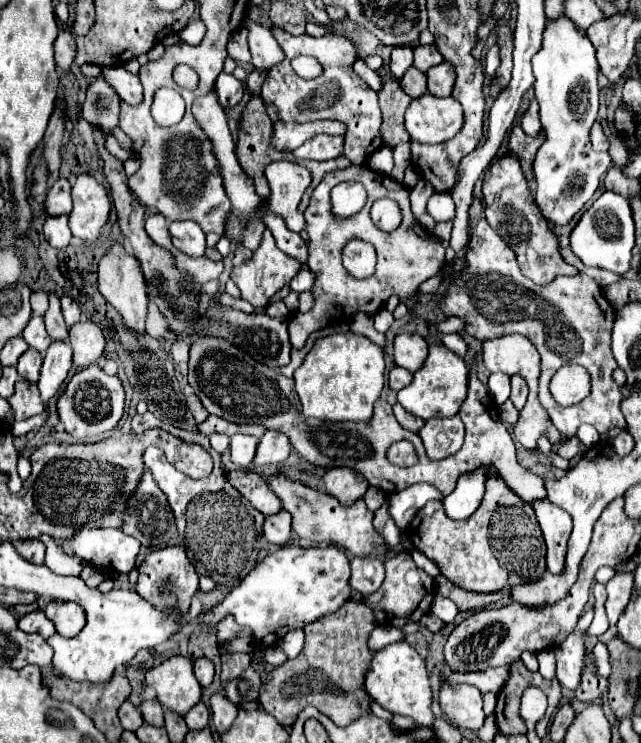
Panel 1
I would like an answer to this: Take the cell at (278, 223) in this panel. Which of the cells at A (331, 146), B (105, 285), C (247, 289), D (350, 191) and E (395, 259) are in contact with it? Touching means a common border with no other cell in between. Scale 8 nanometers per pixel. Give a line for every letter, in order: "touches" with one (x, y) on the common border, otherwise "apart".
A: apart
B: apart
C: touches (282, 250)
D: apart
E: touches (308, 253)

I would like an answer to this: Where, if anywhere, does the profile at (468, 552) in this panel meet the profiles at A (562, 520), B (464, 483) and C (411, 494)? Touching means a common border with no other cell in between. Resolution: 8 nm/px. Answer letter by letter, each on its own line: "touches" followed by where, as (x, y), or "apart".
A: touches (541, 534)
B: touches (472, 512)
C: touches (419, 510)

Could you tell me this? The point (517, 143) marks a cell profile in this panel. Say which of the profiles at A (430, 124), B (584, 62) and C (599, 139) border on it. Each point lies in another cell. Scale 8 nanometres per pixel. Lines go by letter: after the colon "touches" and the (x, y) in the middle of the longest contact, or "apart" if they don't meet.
A: apart
B: touches (536, 154)
C: apart

